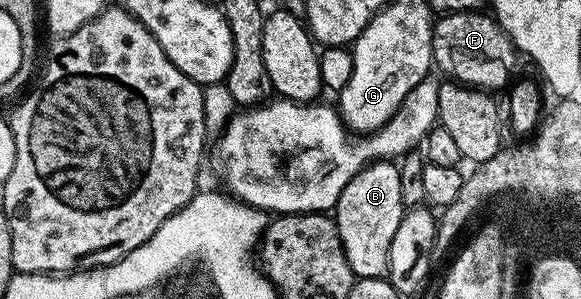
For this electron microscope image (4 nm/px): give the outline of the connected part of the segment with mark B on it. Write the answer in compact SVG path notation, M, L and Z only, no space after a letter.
M377 160L367 165L341 190L341 198L334 206L333 219L339 227L339 237L345 250L345 258L356 277L386 277L389 262L389 246L397 226L401 226L405 209L401 198L399 164L389 160Z

